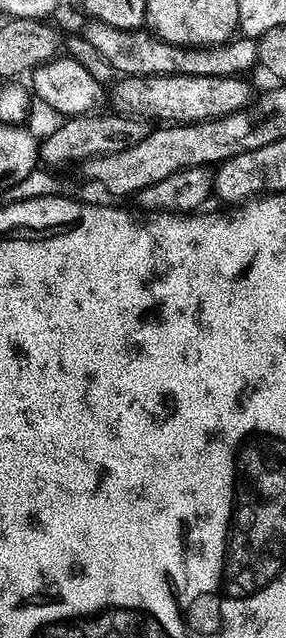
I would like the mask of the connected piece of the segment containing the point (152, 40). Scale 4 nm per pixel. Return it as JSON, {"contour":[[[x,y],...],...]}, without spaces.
{"contour":[[[89,19],[82,34],[102,58],[109,62],[113,73],[120,76],[239,76],[257,67],[256,45],[252,38],[233,38],[224,44],[185,46],[171,44],[138,28],[119,28],[101,20]]]}

